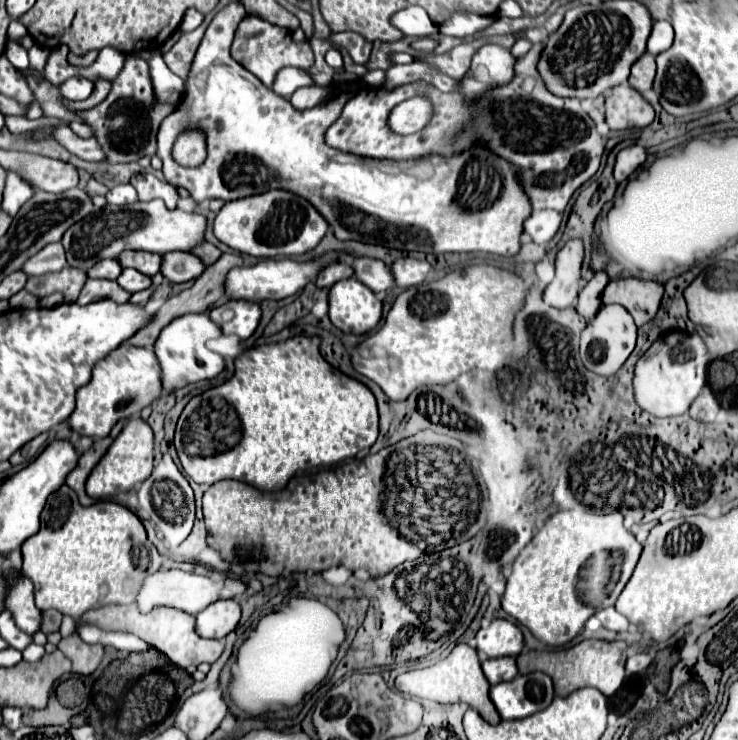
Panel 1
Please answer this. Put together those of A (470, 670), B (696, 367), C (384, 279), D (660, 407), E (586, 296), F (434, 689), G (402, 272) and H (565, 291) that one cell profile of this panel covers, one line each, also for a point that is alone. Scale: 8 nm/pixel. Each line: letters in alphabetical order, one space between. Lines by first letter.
A F
B D
C
E
G
H

